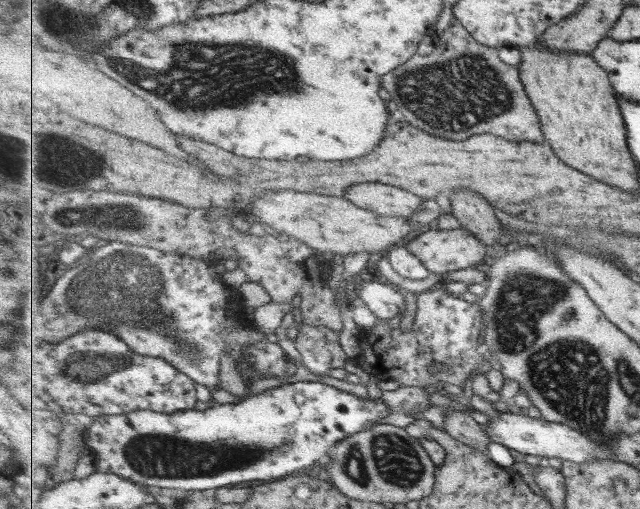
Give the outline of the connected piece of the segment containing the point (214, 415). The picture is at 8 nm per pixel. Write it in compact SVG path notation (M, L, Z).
M300 381L291 384L284 384L278 388L266 390L260 394L250 396L241 402L231 401L229 404L216 404L206 410L190 409L186 411L178 411L176 414L158 412L152 410L138 410L129 414L112 415L108 417L101 415L95 419L95 422L87 429L86 445L91 449L93 454L99 461L99 467L102 471L109 474L118 474L126 479L135 481L139 484L154 485L164 487L164 489L177 489L187 491L214 491L216 489L228 487L228 485L238 485L238 483L248 483L248 481L274 481L277 478L286 478L290 474L297 471L306 471L310 466L318 464L320 461L327 459L328 455L332 453L336 443L342 442L342 439L364 431L366 425L372 425L374 421L388 417L393 409L386 403L383 398L381 402L374 402L369 398L368 401L357 397L352 393L337 389L332 385L314 381Z

